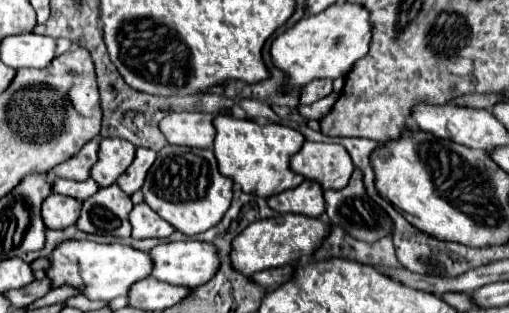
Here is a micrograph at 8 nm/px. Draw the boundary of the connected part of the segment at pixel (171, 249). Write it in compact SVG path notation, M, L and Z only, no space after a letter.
M198 240L168 242L168 244L154 246L148 254L152 258L152 272L150 272L150 276L160 280L160 282L168 282L168 284L176 284L176 286L196 288L196 286L208 282L218 270L216 248L212 244L208 244L208 242L198 242Z

